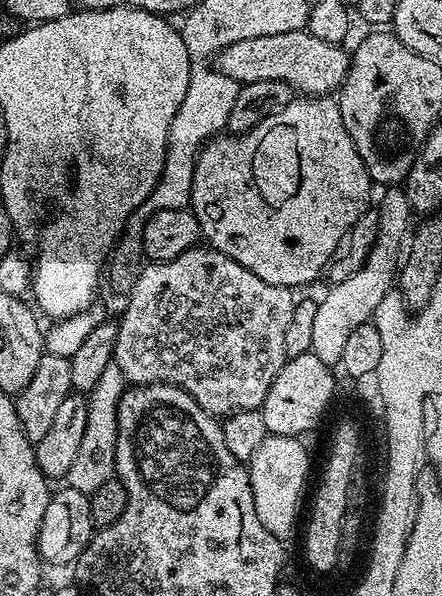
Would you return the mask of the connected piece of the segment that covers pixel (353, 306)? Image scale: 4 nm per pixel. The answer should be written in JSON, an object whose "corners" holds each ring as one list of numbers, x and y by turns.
{"corners":[[389,188,384,191,381,203,375,206,377,211,377,239,359,272,347,276,347,280,332,283,315,308,315,320,312,322,311,352,333,368,340,363,347,336,359,328,359,324,370,321,373,314,383,304,383,296,394,289,399,273,399,259,403,254,403,243,411,230,411,211,404,189]]}

